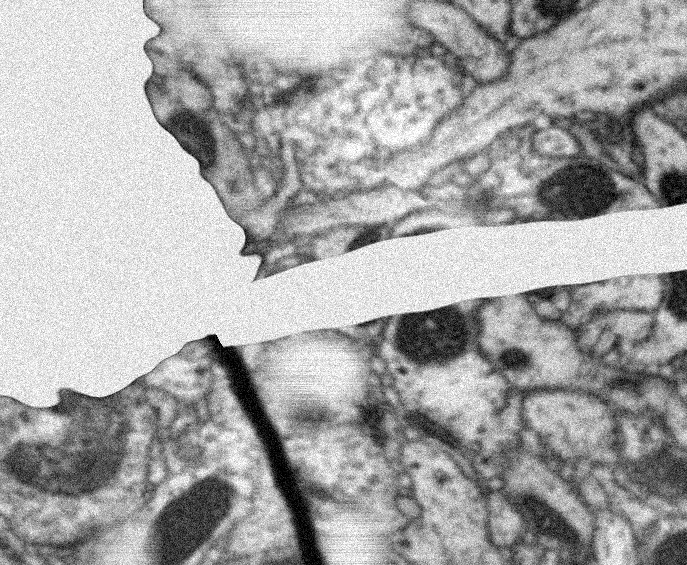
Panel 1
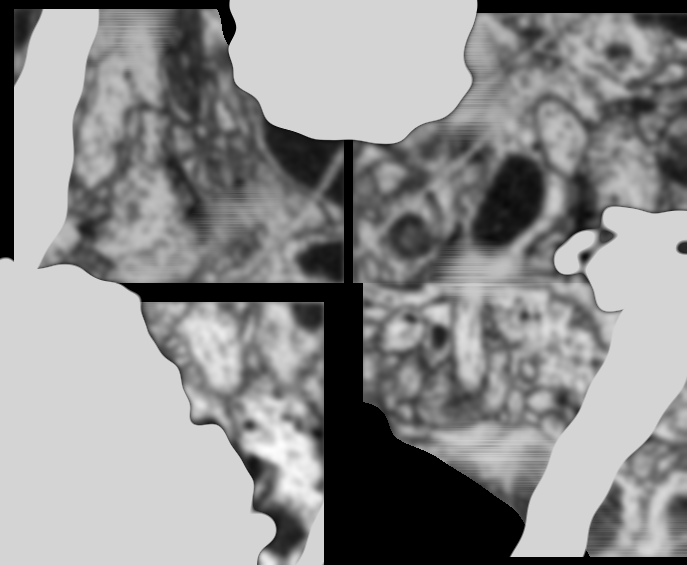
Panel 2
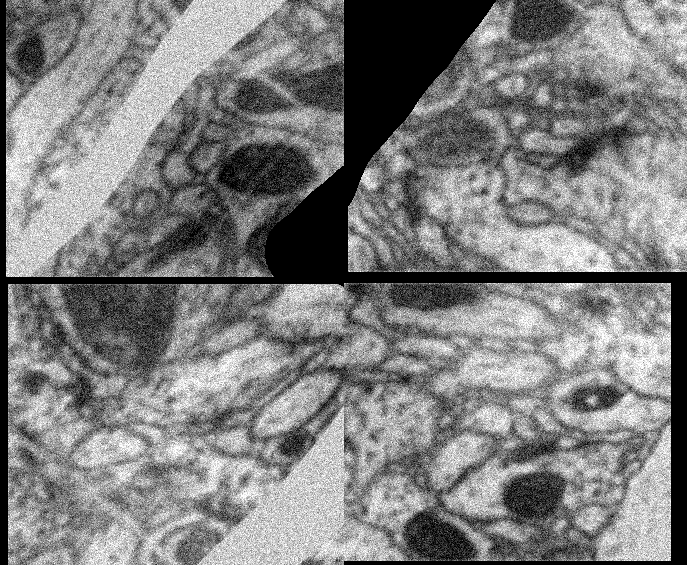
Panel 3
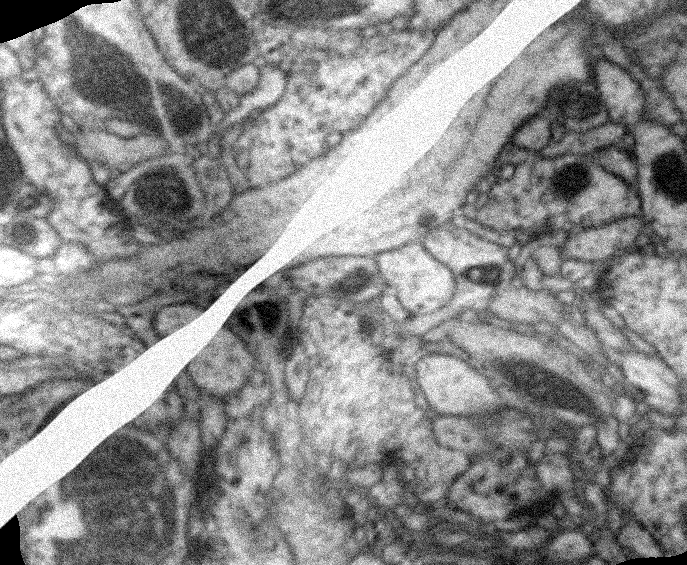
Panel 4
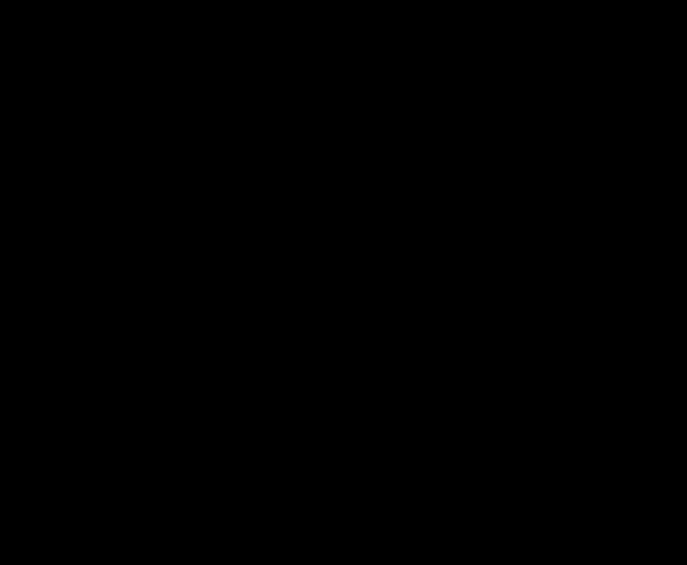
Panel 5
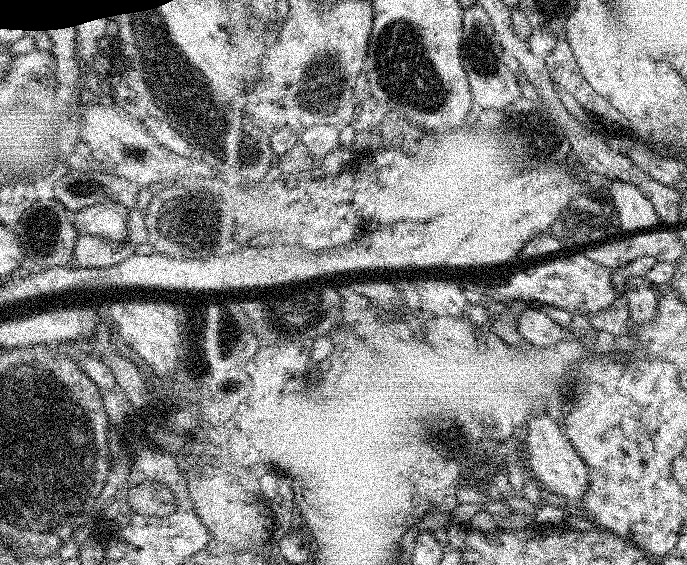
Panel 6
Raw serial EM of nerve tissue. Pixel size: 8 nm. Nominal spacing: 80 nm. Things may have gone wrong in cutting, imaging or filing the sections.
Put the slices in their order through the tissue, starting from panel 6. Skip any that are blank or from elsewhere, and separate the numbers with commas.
6, 4, 3, 2, 1

